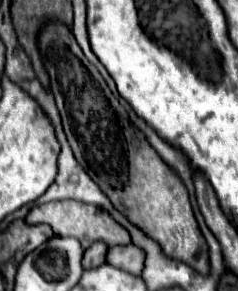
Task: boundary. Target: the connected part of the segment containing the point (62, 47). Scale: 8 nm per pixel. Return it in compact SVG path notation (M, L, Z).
M46 25L38 41L44 65L50 71L52 95L62 117L64 133L76 161L94 179L100 191L106 193L114 209L154 239L166 257L182 261L198 273L208 275L208 245L192 213L188 191L178 175L158 157L144 135L132 127L128 113L112 95L98 69L84 57L66 25Z

